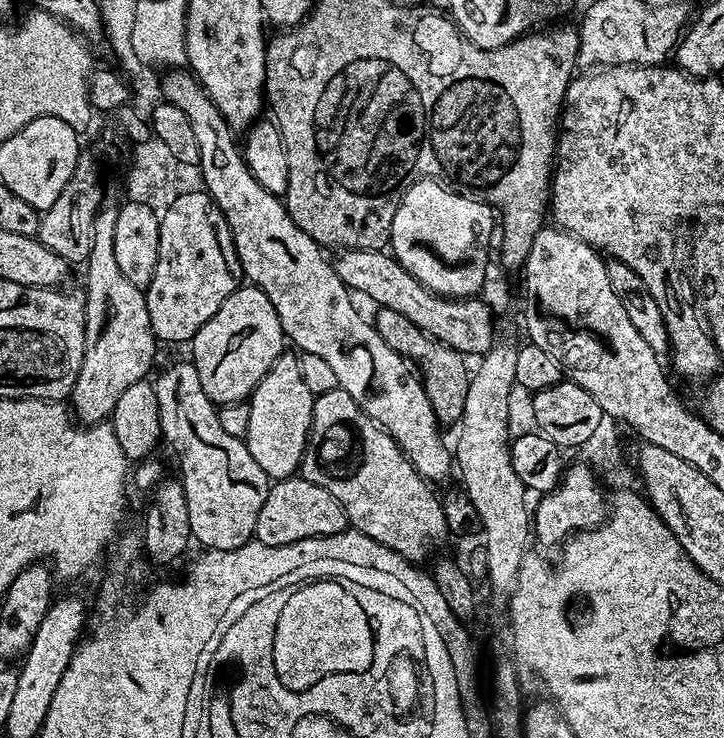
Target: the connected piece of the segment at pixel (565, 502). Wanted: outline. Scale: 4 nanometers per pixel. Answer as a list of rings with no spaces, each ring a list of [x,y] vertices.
[[[584,462],[569,463],[565,467],[560,481],[554,490],[543,493],[531,513],[530,520],[534,525],[534,536],[544,544],[563,545],[569,536],[594,528],[606,519],[606,492],[600,489],[601,481],[596,472]]]

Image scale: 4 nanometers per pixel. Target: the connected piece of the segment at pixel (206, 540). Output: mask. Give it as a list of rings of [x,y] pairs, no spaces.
[[[176,360],[168,364],[154,376],[154,387],[158,398],[158,414],[160,415],[160,435],[163,443],[172,447],[176,460],[180,463],[178,479],[184,486],[186,494],[186,510],[190,510],[190,530],[192,540],[200,543],[204,550],[225,552],[249,543],[256,535],[258,526],[258,510],[262,510],[262,502],[266,502],[266,494],[270,487],[268,475],[254,462],[247,443],[239,436],[226,434],[222,430],[222,422],[217,405],[202,390],[202,378],[198,378],[195,363]]]

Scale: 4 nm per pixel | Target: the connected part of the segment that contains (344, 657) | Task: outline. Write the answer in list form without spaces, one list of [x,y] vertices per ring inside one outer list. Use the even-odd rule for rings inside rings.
[[[320,584],[300,592],[290,600],[284,614],[278,616],[276,660],[278,670],[292,692],[306,692],[324,680],[368,680],[366,668],[378,658],[378,642],[370,642],[364,614],[358,604],[340,588]]]

